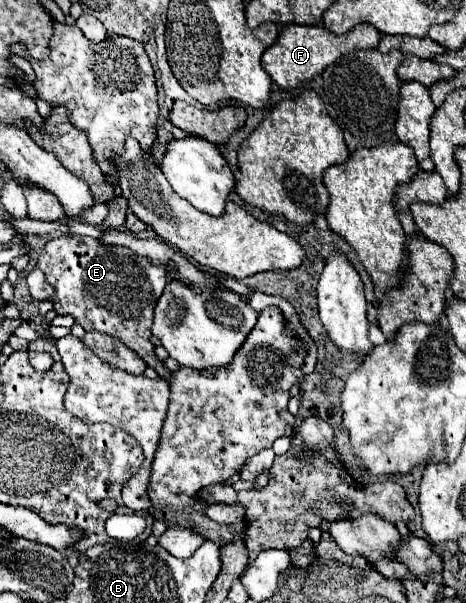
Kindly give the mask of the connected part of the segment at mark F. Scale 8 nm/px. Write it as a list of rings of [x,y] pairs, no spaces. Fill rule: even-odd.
[[[358,24],[352,32],[336,36],[324,26],[286,26],[280,30],[276,44],[272,44],[264,56],[262,66],[268,72],[268,76],[282,88],[282,90],[294,90],[302,84],[302,80],[312,80],[316,74],[322,74],[330,64],[334,64],[340,56],[354,50],[370,50],[376,48],[380,42],[380,32],[372,28],[370,24]]]

